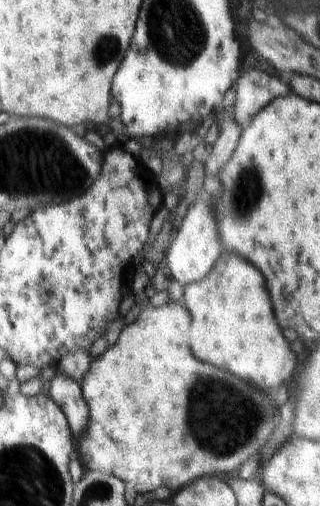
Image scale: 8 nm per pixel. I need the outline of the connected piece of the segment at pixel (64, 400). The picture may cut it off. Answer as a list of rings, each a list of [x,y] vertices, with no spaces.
[[[57,372],[51,381],[50,395],[65,411],[77,439],[84,436],[88,427],[88,405],[82,397],[80,384]]]

